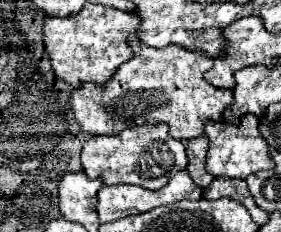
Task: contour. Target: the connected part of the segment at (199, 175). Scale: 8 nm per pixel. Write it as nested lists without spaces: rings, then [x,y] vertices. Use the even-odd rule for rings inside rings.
[[[200,136],[200,138],[194,138],[194,140],[186,140],[186,154],[188,154],[188,174],[192,176],[192,180],[206,188],[210,182],[212,182],[212,174],[206,172],[204,164],[206,164],[206,150],[208,150],[208,138],[206,136]]]

